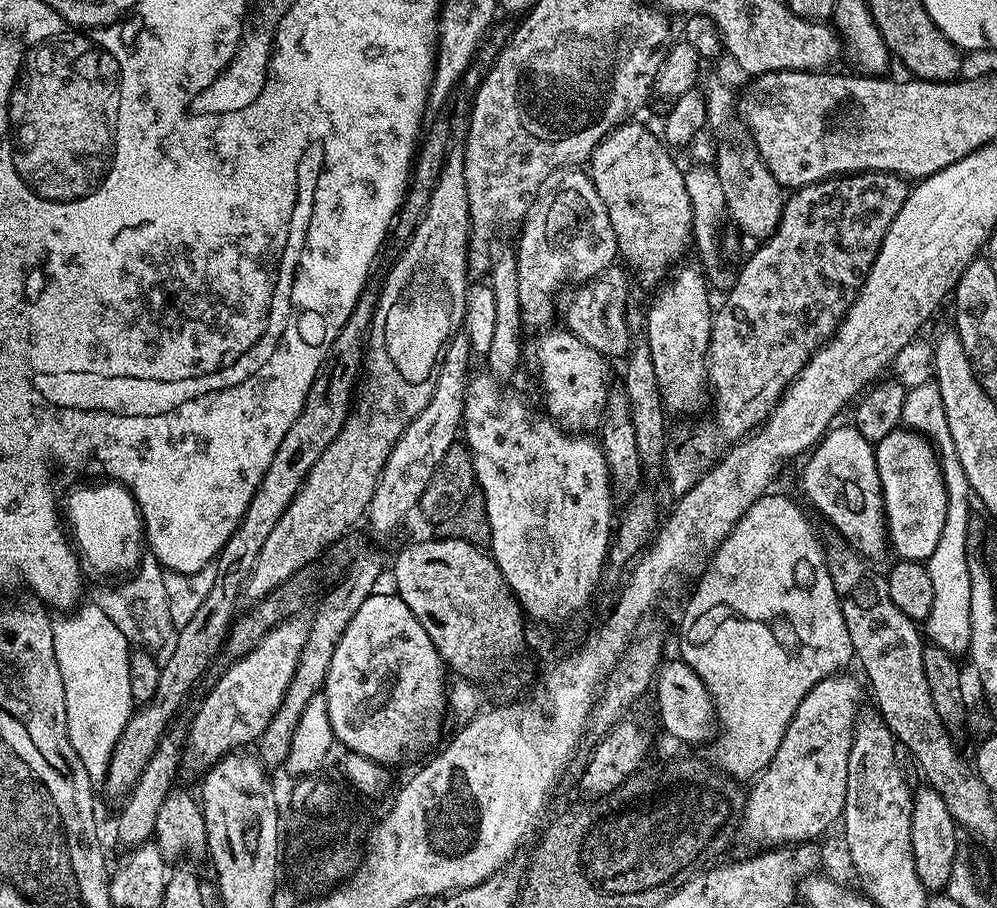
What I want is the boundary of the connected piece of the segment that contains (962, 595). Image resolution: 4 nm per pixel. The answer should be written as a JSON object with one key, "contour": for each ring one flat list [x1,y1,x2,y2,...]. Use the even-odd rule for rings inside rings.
{"contour":[[958,463,956,468,960,472,952,472,948,476,948,466,941,467,944,485,947,492,946,519,942,526,941,537,934,552,930,554,926,563,928,573,934,585,934,603,930,605,930,614,926,621,927,639,936,646,941,646,955,656,965,655,970,644,970,574,968,536,970,534,970,502,971,488,966,478,962,464]]}

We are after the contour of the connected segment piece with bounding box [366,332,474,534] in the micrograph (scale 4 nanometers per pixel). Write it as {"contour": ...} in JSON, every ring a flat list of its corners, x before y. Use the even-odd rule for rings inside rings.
{"contour":[[459,332,449,340,430,401,422,413,412,419,410,426,399,436,398,442,392,447,391,454,384,463,374,498,371,499,366,513,367,523,370,522,371,528,376,533,392,533,412,509,417,509,430,478,444,458,444,454,457,441,463,425,465,400,468,397,468,384,472,377,470,360,473,358,474,353,467,333]]}

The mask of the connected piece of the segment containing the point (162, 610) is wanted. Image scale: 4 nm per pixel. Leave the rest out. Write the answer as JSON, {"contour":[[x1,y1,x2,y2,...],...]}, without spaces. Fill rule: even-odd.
{"contour":[[144,554,139,567,123,581,125,584,116,584,113,588,100,588,94,596,94,602,102,610,102,614,106,614,106,618,110,618,110,622,114,622,118,630,122,630,129,645,156,650,154,648,160,648,164,643,167,645,173,635,170,602,166,602,165,571,164,565,158,562,156,556]]}

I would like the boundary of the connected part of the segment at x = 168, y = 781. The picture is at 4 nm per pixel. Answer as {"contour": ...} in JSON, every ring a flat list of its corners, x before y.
{"contour":[[176,722,169,727,166,735,160,740,158,750,146,762,146,770,138,778,123,801,124,809,116,820,116,836,127,846,149,843,156,835,156,823,158,822,158,810,162,810,162,802,166,802,169,792,173,791,176,780,176,770,182,765,182,742,188,739,187,723]]}

